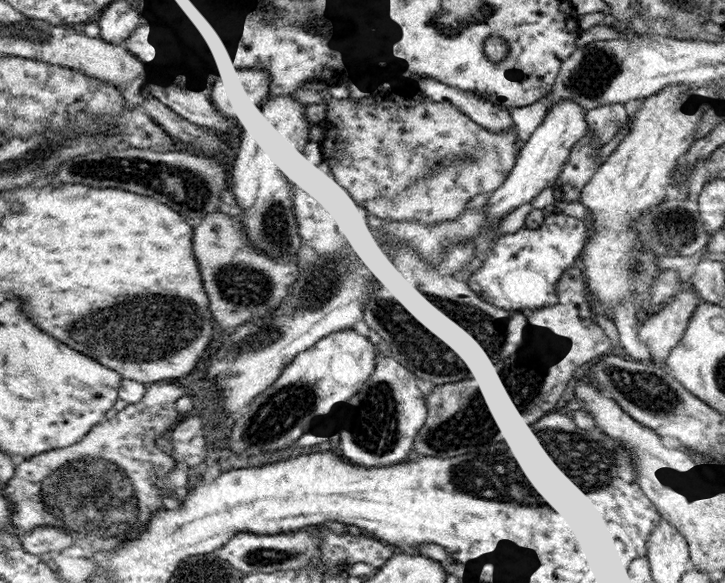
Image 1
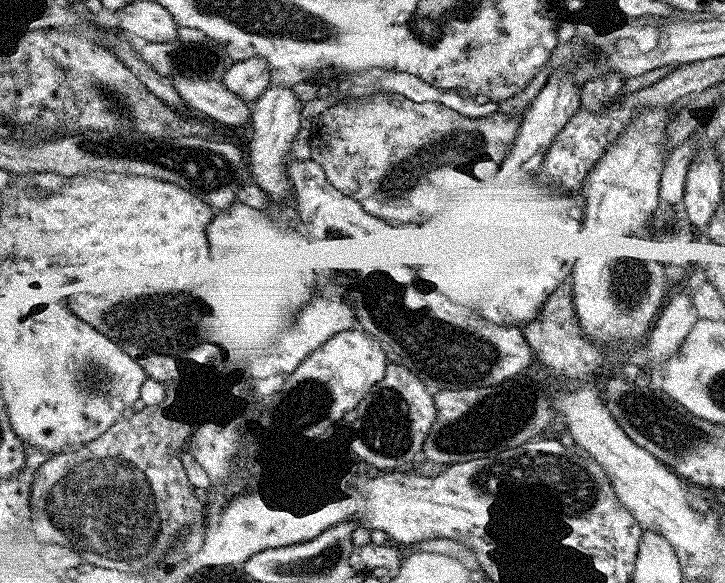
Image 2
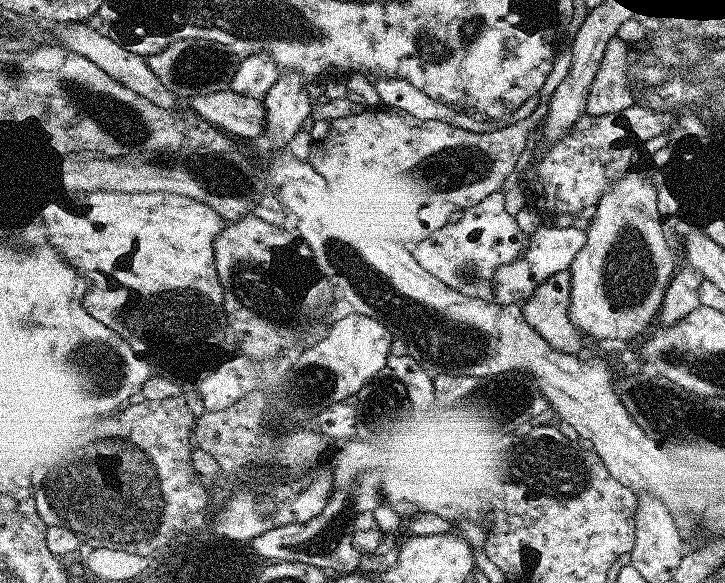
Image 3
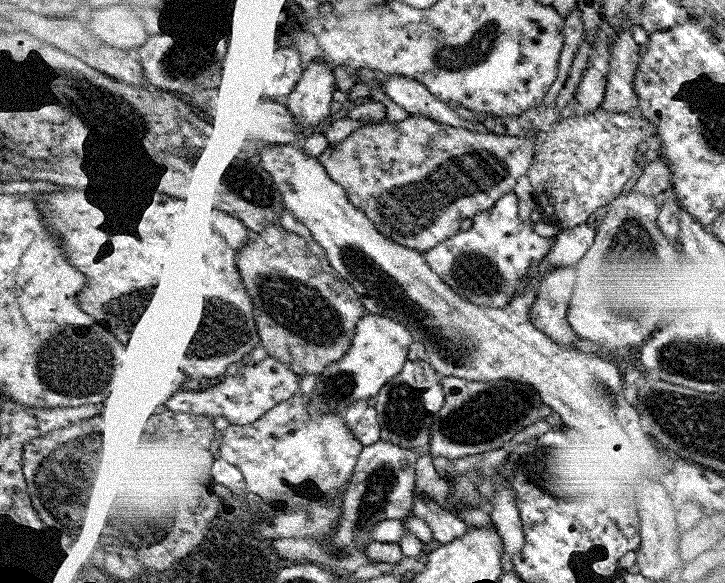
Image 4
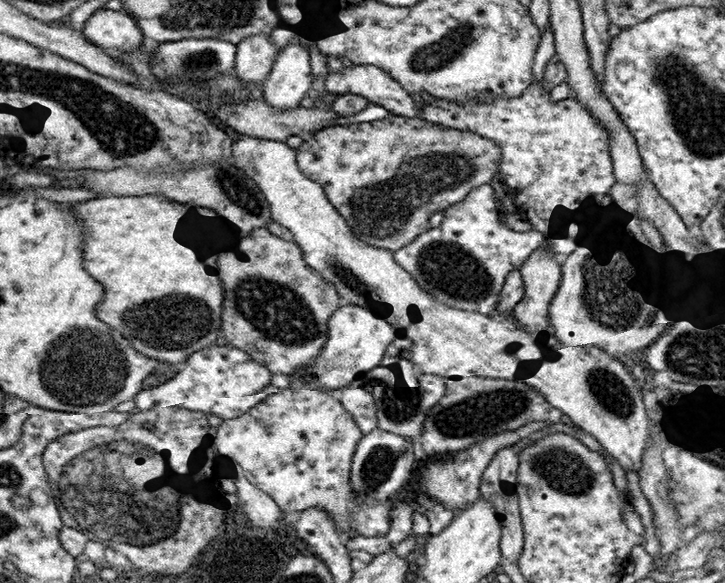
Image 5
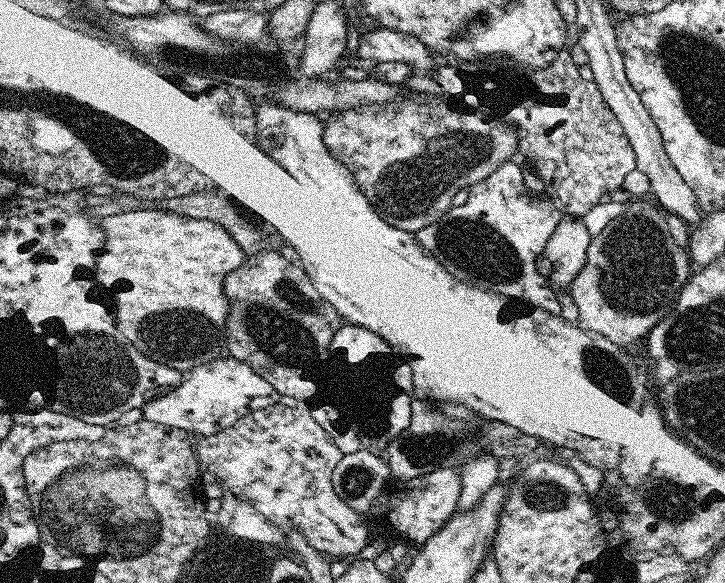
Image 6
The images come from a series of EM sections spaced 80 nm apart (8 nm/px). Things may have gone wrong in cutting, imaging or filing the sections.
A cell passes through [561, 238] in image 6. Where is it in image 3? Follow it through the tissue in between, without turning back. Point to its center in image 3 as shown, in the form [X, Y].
[548, 310]

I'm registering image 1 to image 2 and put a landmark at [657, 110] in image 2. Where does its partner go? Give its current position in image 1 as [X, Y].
[667, 123]

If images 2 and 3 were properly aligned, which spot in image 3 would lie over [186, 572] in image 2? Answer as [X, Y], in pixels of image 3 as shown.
[185, 548]

